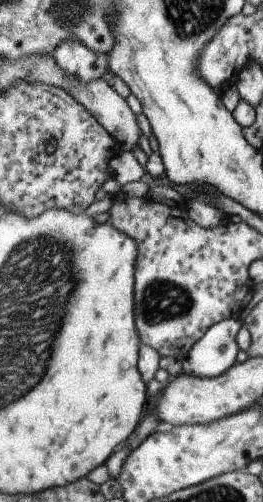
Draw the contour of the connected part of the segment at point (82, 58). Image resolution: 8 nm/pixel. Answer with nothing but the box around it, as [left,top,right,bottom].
[52,40,109,82]

